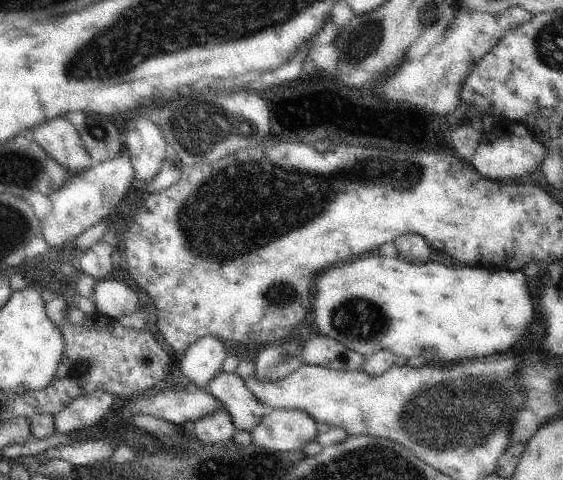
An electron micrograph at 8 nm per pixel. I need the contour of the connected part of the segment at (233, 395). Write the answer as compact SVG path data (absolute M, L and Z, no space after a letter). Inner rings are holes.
M222 373L204 389L216 399L225 401L229 405L230 417L236 431L251 432L270 412L268 405L260 401L253 402L258 397L248 391L246 383L236 373Z

